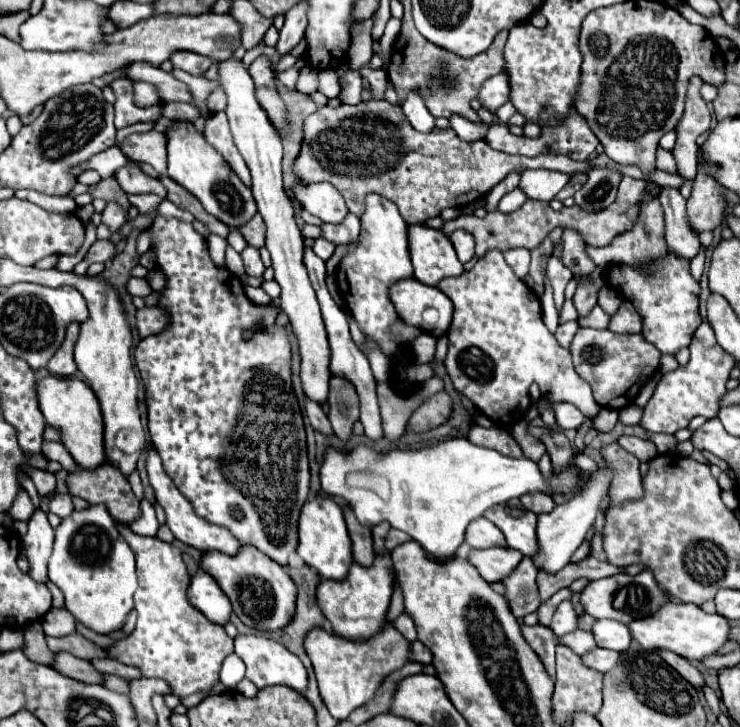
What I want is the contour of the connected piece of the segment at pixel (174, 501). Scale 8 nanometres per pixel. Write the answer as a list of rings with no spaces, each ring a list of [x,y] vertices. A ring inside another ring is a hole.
[[[153,447],[147,453],[147,475],[149,475],[149,483],[153,485],[157,503],[163,507],[163,511],[167,515],[167,525],[169,525],[171,533],[175,535],[175,539],[179,539],[179,541],[183,541],[187,545],[193,545],[195,549],[199,549],[203,553],[207,553],[207,551],[221,551],[225,555],[235,555],[239,551],[241,543],[237,543],[237,539],[233,539],[233,535],[229,535],[229,531],[225,531],[225,527],[217,527],[217,525],[205,521],[203,517],[199,517],[195,513],[193,505],[181,495],[181,491],[173,485],[173,481],[163,471],[161,457],[159,457],[159,453]]]

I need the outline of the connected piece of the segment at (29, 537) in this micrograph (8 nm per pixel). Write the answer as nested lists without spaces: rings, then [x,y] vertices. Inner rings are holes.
[[[35,511],[29,519],[29,531],[23,537],[23,553],[29,559],[29,575],[37,583],[47,583],[47,561],[53,547],[53,527],[43,511]]]

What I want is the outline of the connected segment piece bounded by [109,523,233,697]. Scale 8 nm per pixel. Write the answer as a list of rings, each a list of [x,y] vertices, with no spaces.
[[[119,523],[119,531],[137,561],[139,589],[135,591],[135,609],[139,617],[135,631],[127,639],[117,641],[109,653],[121,663],[141,669],[143,677],[165,679],[179,697],[207,691],[219,681],[221,663],[233,653],[233,639],[221,625],[209,621],[189,605],[187,587],[191,577],[177,547],[157,537],[141,537],[123,523]]]

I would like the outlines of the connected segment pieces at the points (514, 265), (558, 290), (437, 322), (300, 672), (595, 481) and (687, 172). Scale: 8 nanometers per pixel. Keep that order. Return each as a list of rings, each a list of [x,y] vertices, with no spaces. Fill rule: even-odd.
[[[509,249],[503,253],[505,263],[513,269],[513,273],[523,279],[529,273],[529,251],[527,249]]]
[[[551,257],[549,263],[547,263],[547,277],[551,281],[551,287],[553,287],[553,299],[555,299],[555,307],[561,309],[563,307],[563,301],[565,301],[565,285],[571,281],[571,271],[561,263],[561,259],[557,257]]]
[[[401,279],[389,287],[389,299],[405,323],[435,337],[447,333],[453,303],[437,287],[425,287],[417,279]]]
[[[237,635],[235,637],[235,653],[241,657],[241,661],[247,665],[245,677],[255,683],[257,689],[269,687],[269,685],[287,685],[295,691],[305,691],[307,687],[307,671],[297,659],[297,655],[289,653],[281,643],[265,637],[265,635]]]
[[[607,465],[601,467],[589,481],[583,483],[581,491],[575,497],[571,497],[563,505],[557,505],[551,513],[539,515],[539,521],[537,521],[539,549],[537,549],[537,555],[531,555],[531,559],[533,559],[533,563],[535,563],[535,567],[539,571],[545,571],[545,573],[553,575],[553,573],[557,573],[561,567],[565,567],[569,563],[569,557],[585,541],[585,535],[587,535],[589,527],[595,523],[597,507],[599,507],[601,499],[609,491],[611,477],[613,477],[613,471]]]
[[[693,77],[689,81],[685,113],[675,127],[677,143],[673,149],[673,157],[677,161],[677,175],[685,179],[693,179],[697,175],[697,151],[699,151],[697,137],[709,129],[711,121],[707,103],[699,95],[701,85],[703,81],[699,77]]]

